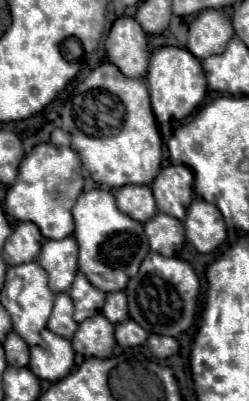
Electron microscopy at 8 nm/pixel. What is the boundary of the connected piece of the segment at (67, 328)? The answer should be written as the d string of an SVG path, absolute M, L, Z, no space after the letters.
M62 292L56 296L54 300L54 308L52 308L52 314L48 318L48 330L62 336L62 338L72 338L78 324L74 322L74 308L72 308L72 298Z

